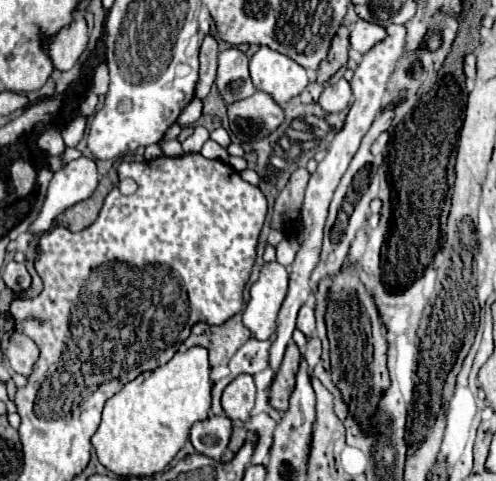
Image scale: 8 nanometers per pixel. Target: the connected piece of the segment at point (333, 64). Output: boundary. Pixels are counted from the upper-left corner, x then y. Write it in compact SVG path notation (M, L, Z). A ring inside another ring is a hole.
M342 25L340 31L336 33L336 39L332 41L328 59L324 59L324 63L320 63L318 69L318 83L326 83L340 67L346 65L348 61L348 49L350 49L350 27Z

